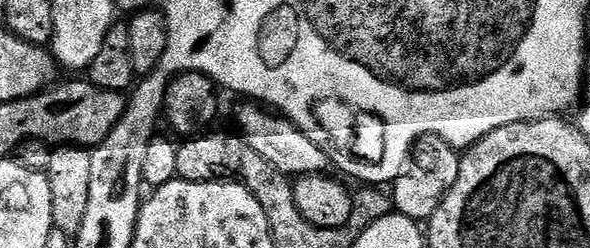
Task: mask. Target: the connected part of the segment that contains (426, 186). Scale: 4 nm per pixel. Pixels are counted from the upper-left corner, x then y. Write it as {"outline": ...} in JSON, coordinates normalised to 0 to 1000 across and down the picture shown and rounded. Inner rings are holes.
{"outline":[[[717,548],[705,565],[705,581],[692,609],[692,645],[681,685],[671,706],[661,746],[666,843],[676,867],[707,895],[731,887],[736,847],[756,798],[763,750],[776,722],[781,617],[763,593],[749,556],[741,548]]]}

